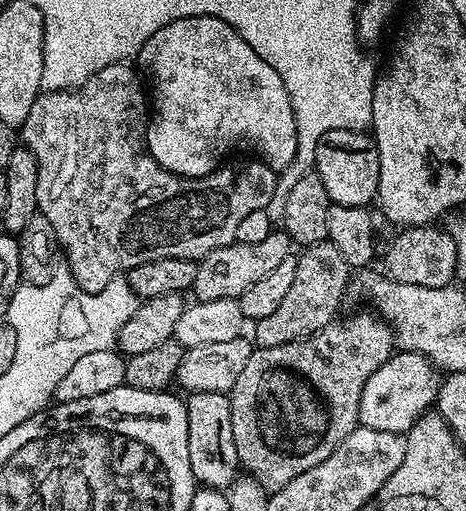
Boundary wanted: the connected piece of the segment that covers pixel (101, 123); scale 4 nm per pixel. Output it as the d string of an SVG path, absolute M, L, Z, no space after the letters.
M118 62L111 66L103 66L103 70L96 72L92 78L80 88L70 88L59 92L42 91L38 96L35 106L31 106L31 114L27 114L25 123L19 129L20 139L24 147L35 154L35 162L39 166L39 178L37 179L37 211L40 216L51 222L55 229L63 260L69 263L68 271L71 278L85 292L98 292L103 290L112 280L118 279L122 274L128 274L135 266L143 266L143 262L155 262L155 258L187 258L188 260L200 261L201 257L217 248L222 248L234 243L237 239L239 222L247 218L255 210L265 210L267 202L271 202L271 194L275 194L278 173L260 159L253 158L250 164L241 164L238 168L214 167L206 176L176 176L168 172L150 154L145 141L145 129L151 115L150 105L147 103L147 92L141 89L141 80L137 77L136 67L128 68L125 62Z

